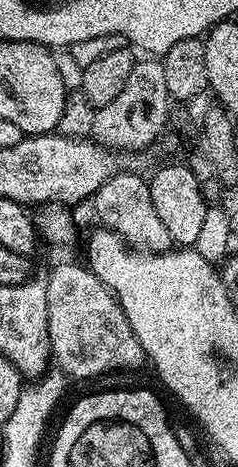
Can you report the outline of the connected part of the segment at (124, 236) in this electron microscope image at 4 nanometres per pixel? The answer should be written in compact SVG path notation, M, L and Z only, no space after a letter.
M118 171L93 194L92 205L98 219L101 220L98 222L113 233L118 233L126 246L136 247L146 253L164 253L174 248L171 235L167 235L167 227L163 227L163 222L151 204L151 191L144 176L141 178L137 173Z

